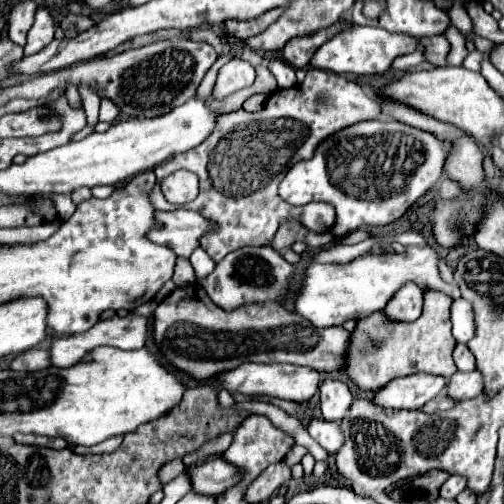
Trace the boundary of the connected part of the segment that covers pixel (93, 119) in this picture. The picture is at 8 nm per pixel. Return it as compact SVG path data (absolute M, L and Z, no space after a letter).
M79 86L79 94L83 98L83 110L87 114L87 124L89 126L95 126L99 122L99 96L87 88L87 86Z

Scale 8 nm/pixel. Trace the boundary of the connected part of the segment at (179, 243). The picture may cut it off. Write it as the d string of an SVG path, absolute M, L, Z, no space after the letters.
M193 210L157 212L157 220L163 224L163 228L153 228L149 232L149 240L171 248L179 258L189 258L193 250L201 246L199 240L217 230L213 220Z

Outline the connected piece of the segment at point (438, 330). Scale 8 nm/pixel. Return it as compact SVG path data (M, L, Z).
M429 290L423 296L423 314L413 322L391 320L381 310L359 318L345 350L343 372L361 390L379 390L397 376L409 376L417 372L451 378L457 372L451 358L455 348L455 338L451 336L451 320L449 320L451 304L453 300L447 294L443 302L443 292Z

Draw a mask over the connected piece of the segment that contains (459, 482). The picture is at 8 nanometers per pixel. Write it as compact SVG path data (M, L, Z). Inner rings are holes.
M455 474L445 482L445 486L441 486L441 498L455 498L465 486L467 486L467 478Z

